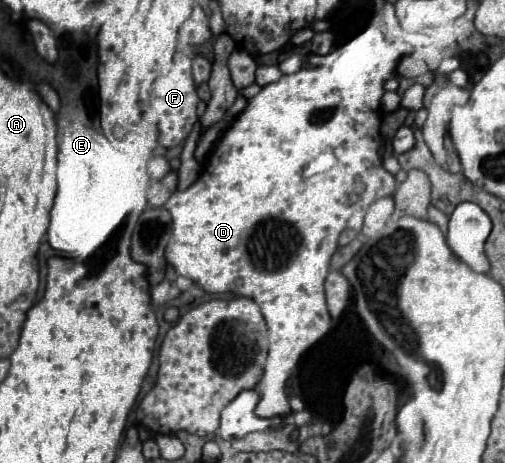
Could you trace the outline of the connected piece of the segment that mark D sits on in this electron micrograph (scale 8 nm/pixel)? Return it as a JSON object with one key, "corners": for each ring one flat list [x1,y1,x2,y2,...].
{"corners":[[369,26,369,32,361,32,359,36,355,36,347,44,335,48,327,56,309,56,309,62,317,64,317,66,311,70,299,70,295,74,281,76,281,80,267,84,257,96,253,96,247,102,247,108,239,114,237,122,223,134,215,152,209,156,203,176,187,190,175,190,173,196,165,204,165,208,169,208,169,212,173,216,173,234,165,248,165,258,169,264,175,266,177,274,191,278,195,284,199,284,205,292,211,292,211,294,233,292,237,296,247,296,257,302,257,306,261,308,261,312,265,316,265,322,269,326,269,354,267,354,263,378,257,388,259,402,255,406,255,414,259,418,285,418,287,414,291,414,291,404,289,404,289,396,287,396,287,380,293,376,293,370,299,364,301,356,331,330,331,316,329,316,329,310,325,304,323,282,325,282,325,276,329,274,329,260,331,260,333,252,337,250,339,234,347,228,359,233,367,208,375,200,393,194,397,188,395,176,391,176,383,168,377,150,381,146,379,124,381,124,381,96,385,92,383,82,387,78,395,76,395,66,397,66,399,58,407,52,413,52,413,48,407,42,387,40,385,34,379,30,379,26]]}

